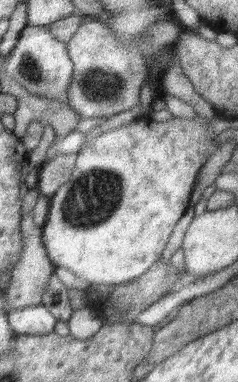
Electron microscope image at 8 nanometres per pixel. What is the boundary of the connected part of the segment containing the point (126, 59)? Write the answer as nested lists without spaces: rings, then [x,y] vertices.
[[[85,16],[83,23],[69,41],[70,58],[74,62],[74,78],[68,91],[68,102],[81,118],[107,118],[120,112],[133,110],[141,103],[140,93],[149,78],[149,63],[139,52],[125,48],[111,26],[93,16]]]

